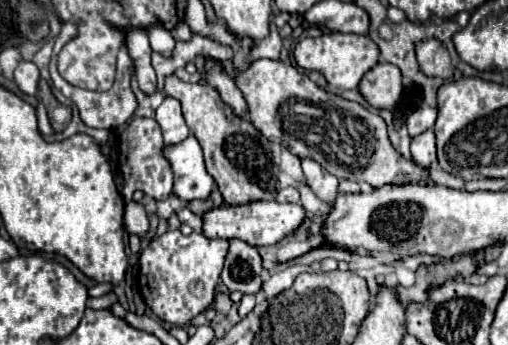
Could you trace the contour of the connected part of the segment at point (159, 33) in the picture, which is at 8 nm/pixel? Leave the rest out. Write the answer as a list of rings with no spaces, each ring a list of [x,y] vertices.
[[[153,26],[153,28],[147,28],[147,36],[149,36],[153,52],[157,52],[165,58],[171,58],[173,50],[175,50],[175,38],[171,36],[169,30],[165,30],[163,26]]]

